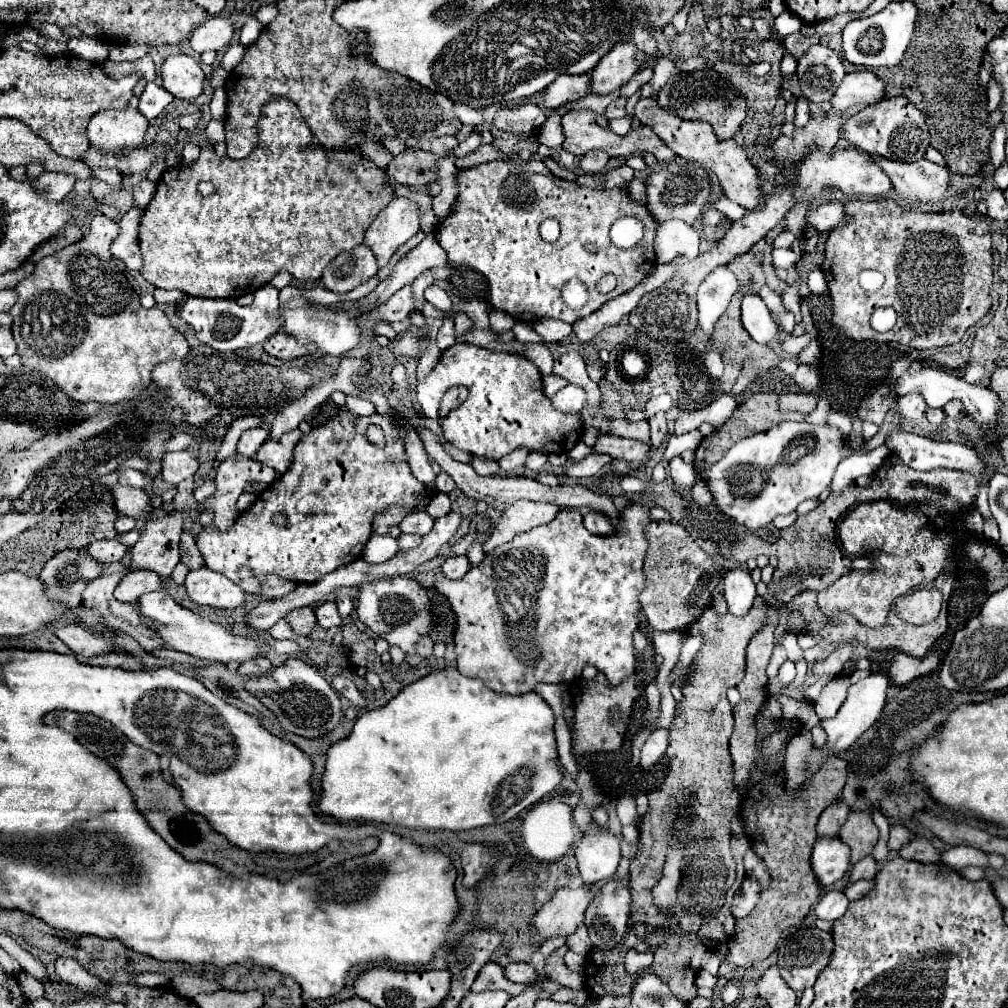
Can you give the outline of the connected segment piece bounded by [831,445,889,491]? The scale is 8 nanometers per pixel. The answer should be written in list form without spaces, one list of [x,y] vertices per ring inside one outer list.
[[[885,445],[873,449],[873,451],[857,451],[853,453],[851,457],[843,459],[835,471],[835,477],[833,477],[833,485],[831,485],[831,491],[841,491],[845,489],[847,485],[855,483],[855,479],[859,475],[871,475],[875,473],[883,461],[887,459],[889,455],[889,449]]]

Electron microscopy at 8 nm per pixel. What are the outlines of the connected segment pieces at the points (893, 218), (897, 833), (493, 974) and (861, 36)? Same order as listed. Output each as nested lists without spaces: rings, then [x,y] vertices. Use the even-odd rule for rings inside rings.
[[[881,199],[881,201],[851,201],[845,205],[845,217],[849,217],[843,225],[837,225],[831,233],[829,233],[829,239],[825,243],[825,261],[821,265],[823,269],[823,275],[829,283],[829,293],[831,293],[831,299],[833,299],[833,323],[841,329],[841,337],[857,337],[855,341],[861,341],[863,337],[865,339],[875,339],[875,341],[881,341],[881,343],[889,343],[889,341],[895,341],[895,343],[901,343],[909,349],[937,349],[937,347],[945,347],[945,345],[953,345],[953,343],[959,343],[963,333],[975,325],[979,319],[983,319],[991,307],[991,297],[989,297],[989,291],[991,291],[991,281],[993,281],[993,273],[991,273],[991,227],[981,221],[981,219],[971,219],[967,215],[963,215],[961,211],[951,211],[951,213],[921,213],[921,211],[907,211],[903,209],[901,205],[897,205],[895,201],[891,199]],[[865,269],[875,269],[875,271],[883,271],[885,275],[885,283],[879,291],[875,293],[869,293],[869,291],[863,291],[861,285],[859,285],[859,273],[865,271]],[[879,307],[893,307],[897,311],[897,323],[895,327],[889,331],[889,333],[877,333],[875,329],[871,329],[869,325],[869,317],[875,309]]]
[[[891,825],[891,835],[889,835],[889,849],[901,849],[905,847],[909,841],[913,839],[913,835],[909,833],[909,829],[905,825]]]
[[[487,963],[483,967],[483,971],[477,975],[471,991],[473,993],[481,993],[481,991],[507,991],[511,997],[517,997],[519,993],[523,993],[525,989],[529,987],[521,987],[519,983],[511,983],[507,977],[505,977],[505,971],[501,965],[497,963]]]
[[[899,1],[899,3],[889,3],[883,11],[875,13],[871,17],[847,23],[843,29],[845,59],[859,67],[893,67],[893,65],[897,65],[913,37],[915,17],[917,17],[915,3]]]

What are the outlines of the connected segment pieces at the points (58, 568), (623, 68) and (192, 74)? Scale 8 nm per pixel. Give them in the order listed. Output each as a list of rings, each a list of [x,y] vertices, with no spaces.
[[[85,549],[61,551],[51,557],[39,579],[45,585],[45,593],[51,601],[61,603],[65,609],[77,609],[81,605],[83,589],[101,575],[101,563],[89,559]]]
[[[633,41],[619,43],[609,53],[611,55],[605,55],[605,59],[601,59],[601,63],[597,63],[597,67],[591,73],[589,91],[593,95],[613,93],[623,83],[627,83],[631,79],[631,75],[635,71],[639,71],[647,61],[647,55],[641,53]]]
[[[171,55],[161,65],[163,87],[177,99],[193,101],[203,93],[205,73],[189,55]]]

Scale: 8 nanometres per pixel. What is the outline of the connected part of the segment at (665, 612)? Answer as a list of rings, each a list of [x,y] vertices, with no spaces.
[[[651,521],[645,527],[649,549],[645,555],[645,589],[639,595],[639,603],[649,625],[657,631],[687,629],[695,623],[711,605],[711,597],[723,581],[721,567],[707,555],[681,523]]]

